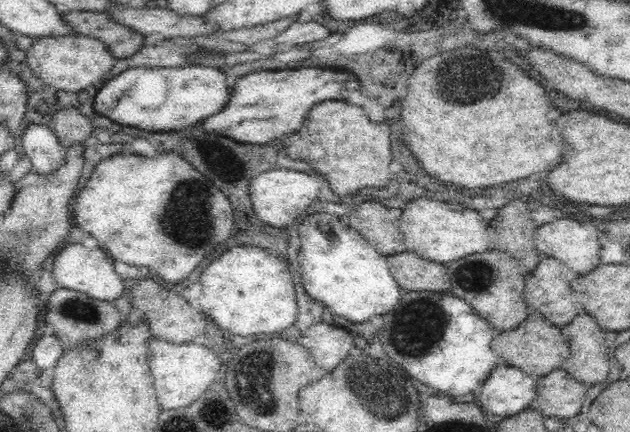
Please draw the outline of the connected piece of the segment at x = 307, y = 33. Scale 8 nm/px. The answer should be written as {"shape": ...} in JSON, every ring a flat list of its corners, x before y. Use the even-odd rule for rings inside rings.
{"shape":[[317,17,308,22,302,23,300,20,293,22,287,30,280,32,274,39,276,52,286,52,293,46,302,46,325,39,330,34,330,30,317,22]]}

